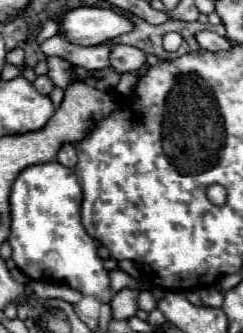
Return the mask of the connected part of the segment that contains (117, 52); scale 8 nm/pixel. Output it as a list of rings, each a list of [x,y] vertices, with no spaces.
[[[113,44],[109,54],[109,68],[123,74],[123,72],[135,72],[143,76],[149,66],[145,66],[145,52],[133,46],[125,44]]]

